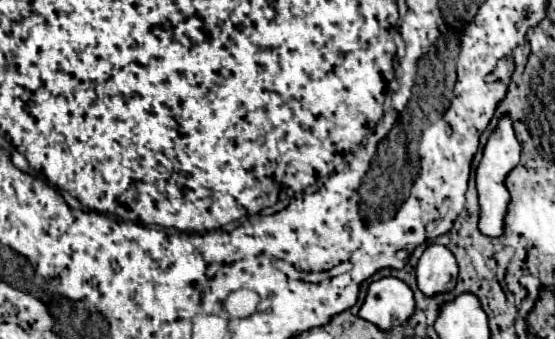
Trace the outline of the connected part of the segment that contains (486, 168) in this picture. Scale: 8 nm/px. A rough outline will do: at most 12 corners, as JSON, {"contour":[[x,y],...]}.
{"contour":[[510,114],[484,146],[476,168],[478,228],[502,234],[510,194],[504,178],[522,148]]}

